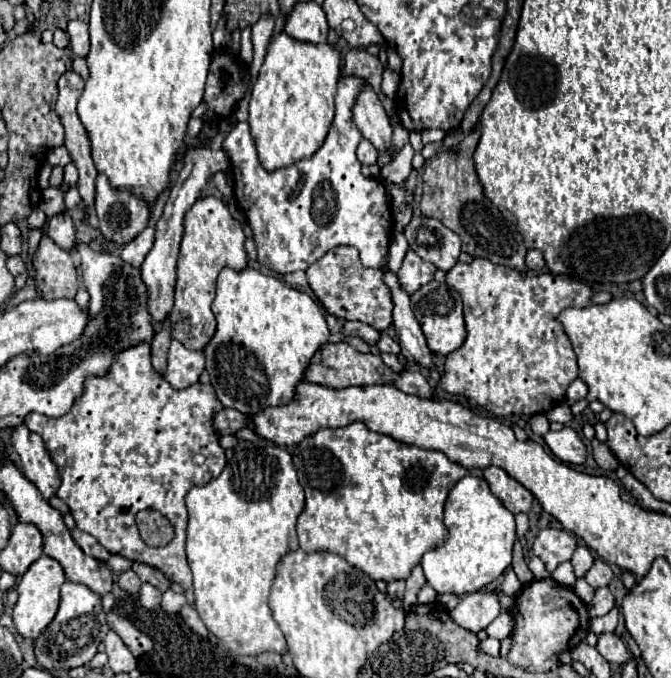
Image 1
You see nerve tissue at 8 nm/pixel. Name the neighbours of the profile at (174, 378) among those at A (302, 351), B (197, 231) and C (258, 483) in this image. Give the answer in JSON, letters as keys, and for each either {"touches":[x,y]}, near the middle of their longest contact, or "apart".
{"A":{"touches":[204,359]},"B":{"touches":[186,346]},"C":"apart"}

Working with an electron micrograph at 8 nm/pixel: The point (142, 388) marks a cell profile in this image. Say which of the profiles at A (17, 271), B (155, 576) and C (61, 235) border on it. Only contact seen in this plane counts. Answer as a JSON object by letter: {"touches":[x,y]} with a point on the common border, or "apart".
{"A":"apart","B":{"touches":[155,567]},"C":"apart"}

